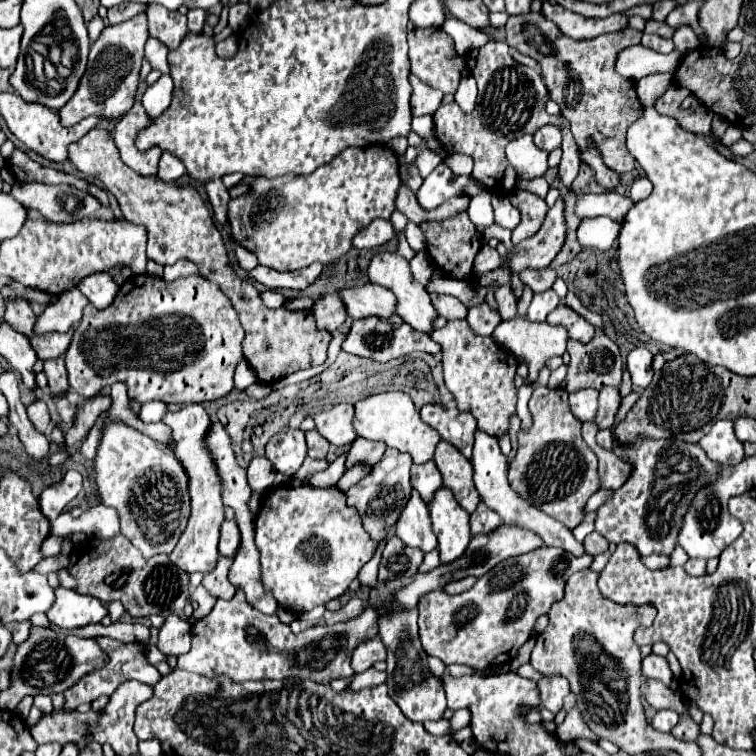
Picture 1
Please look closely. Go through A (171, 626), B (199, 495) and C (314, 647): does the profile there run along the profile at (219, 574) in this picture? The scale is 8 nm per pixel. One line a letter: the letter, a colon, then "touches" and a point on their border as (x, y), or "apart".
A: apart
B: touches (214, 567)
C: touches (228, 599)

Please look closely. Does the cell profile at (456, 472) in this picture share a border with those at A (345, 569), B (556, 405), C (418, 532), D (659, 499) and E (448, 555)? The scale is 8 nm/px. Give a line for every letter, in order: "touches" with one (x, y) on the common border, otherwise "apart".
A: apart
B: apart
C: apart
D: apart
E: touches (456, 499)

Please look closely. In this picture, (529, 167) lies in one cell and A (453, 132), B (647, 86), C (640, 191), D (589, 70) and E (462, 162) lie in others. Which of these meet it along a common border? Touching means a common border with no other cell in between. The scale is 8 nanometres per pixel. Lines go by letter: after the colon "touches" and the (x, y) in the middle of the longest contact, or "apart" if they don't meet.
A: touches (506, 155)
B: apart
C: apart
D: apart
E: apart

